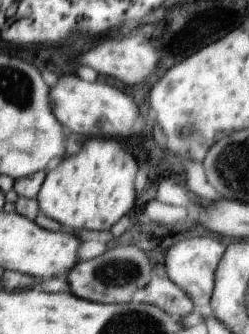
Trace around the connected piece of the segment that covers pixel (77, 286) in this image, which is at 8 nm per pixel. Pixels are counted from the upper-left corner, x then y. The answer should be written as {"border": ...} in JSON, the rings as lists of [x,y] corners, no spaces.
{"border":[[[118,246],[108,249],[104,254],[92,260],[79,262],[79,265],[68,273],[68,283],[70,291],[81,299],[102,304],[126,304],[139,299],[139,294],[151,283],[155,272],[150,257],[140,247]]]}

